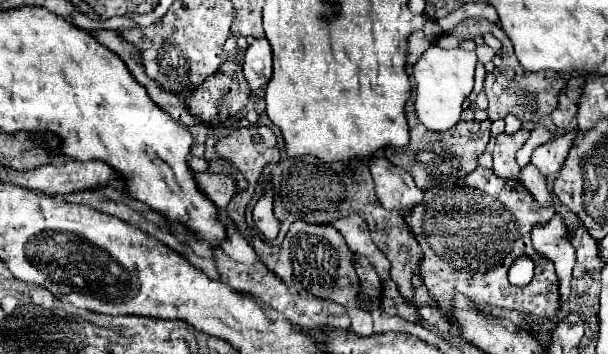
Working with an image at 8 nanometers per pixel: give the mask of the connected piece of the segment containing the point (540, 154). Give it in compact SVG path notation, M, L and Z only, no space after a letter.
M565 131L565 133L559 133L557 137L553 137L551 141L535 147L533 155L531 155L531 161L539 167L539 171L545 175L545 177L551 177L555 175L561 165L563 165L563 157L567 157L567 149L571 147L571 141L575 139L575 131Z

